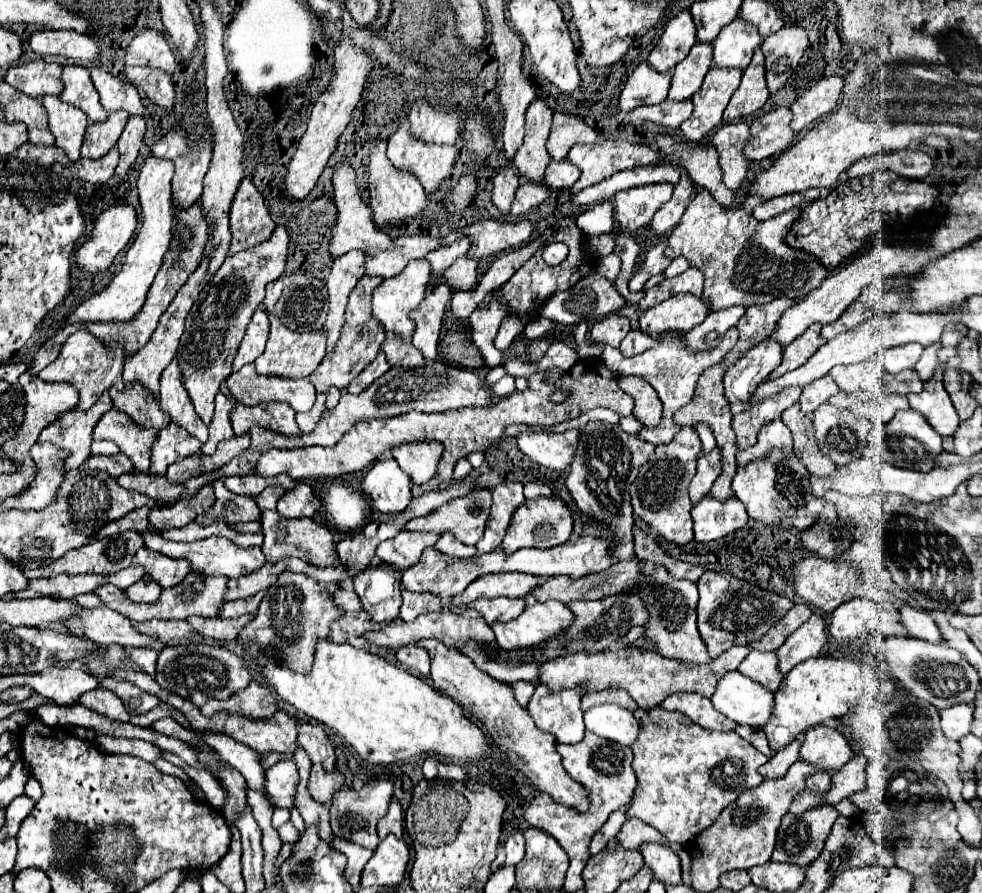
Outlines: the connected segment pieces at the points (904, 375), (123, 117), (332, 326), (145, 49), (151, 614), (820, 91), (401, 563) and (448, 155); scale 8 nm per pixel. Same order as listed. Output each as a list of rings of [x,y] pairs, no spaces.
[[[885,352],[873,354],[871,360],[861,362],[861,364],[851,364],[851,366],[837,366],[833,368],[829,374],[833,376],[835,384],[839,386],[839,392],[833,394],[827,402],[839,410],[847,410],[853,412],[855,416],[859,416],[859,442],[863,446],[861,450],[861,458],[873,458],[873,460],[883,460],[883,450],[885,450],[885,440],[887,440],[887,432],[884,422],[889,422],[889,418],[893,418],[895,412],[907,410],[910,408],[908,396],[895,392],[899,382],[905,382],[907,378],[917,376],[914,366],[901,370],[897,374],[889,374],[885,368]]]
[[[113,112],[109,114],[107,122],[101,124],[89,124],[85,138],[83,138],[83,150],[81,156],[83,158],[103,158],[119,140],[125,122],[129,120],[129,114],[125,112]]]
[[[351,250],[343,254],[341,258],[335,258],[333,270],[327,278],[327,290],[329,290],[329,314],[325,322],[327,330],[327,352],[333,352],[333,346],[339,340],[339,332],[343,328],[343,314],[347,306],[347,298],[359,278],[365,274],[365,252]]]
[[[141,30],[133,42],[127,48],[125,54],[125,64],[127,66],[149,66],[149,68],[159,68],[167,72],[169,76],[177,68],[175,56],[169,48],[169,42],[161,32],[155,30]]]
[[[189,574],[181,584],[167,588],[161,592],[161,598],[157,602],[151,604],[137,604],[131,602],[123,590],[119,590],[117,586],[99,586],[95,590],[95,594],[101,598],[103,606],[117,610],[119,614],[125,614],[125,618],[129,618],[131,622],[145,622],[145,620],[185,620],[189,616],[217,616],[217,610],[223,602],[225,596],[225,586],[227,586],[227,578],[225,576],[205,576],[205,574]]]
[[[839,76],[823,78],[821,82],[817,82],[815,86],[811,86],[791,106],[791,112],[793,112],[791,130],[793,132],[801,132],[811,122],[815,122],[817,118],[829,114],[835,108],[837,100],[839,100],[841,88],[843,88],[843,78],[839,78]]]
[[[401,530],[395,538],[385,540],[379,544],[379,558],[383,562],[395,564],[397,569],[408,569],[417,564],[423,550],[429,546],[435,546],[437,534],[421,534],[421,532],[407,532]]]
[[[405,120],[401,128],[389,138],[387,154],[397,168],[403,168],[415,174],[423,184],[425,192],[431,194],[451,174],[457,148],[437,146],[429,142],[423,144],[419,138],[413,138],[409,130],[409,122]]]

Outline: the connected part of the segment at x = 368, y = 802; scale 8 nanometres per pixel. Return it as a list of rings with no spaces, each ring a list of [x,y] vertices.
[[[389,780],[369,782],[361,790],[347,788],[347,790],[335,792],[333,802],[331,802],[331,828],[333,828],[333,834],[337,834],[339,838],[345,838],[345,840],[351,840],[359,846],[375,850],[377,842],[379,842],[377,822],[387,812],[387,806],[391,802],[391,794],[393,794],[393,784]]]

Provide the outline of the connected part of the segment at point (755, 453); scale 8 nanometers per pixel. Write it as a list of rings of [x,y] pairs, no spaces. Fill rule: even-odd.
[[[781,420],[767,422],[759,430],[757,444],[753,446],[753,450],[739,450],[739,464],[745,468],[753,460],[767,458],[773,448],[781,448],[785,454],[791,454],[793,452],[793,436],[791,436],[791,430]]]

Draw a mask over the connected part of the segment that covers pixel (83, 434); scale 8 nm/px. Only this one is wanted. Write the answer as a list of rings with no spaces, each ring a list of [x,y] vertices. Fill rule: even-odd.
[[[105,392],[89,410],[69,410],[57,422],[53,422],[47,430],[41,432],[39,442],[49,440],[55,446],[63,446],[71,450],[71,456],[65,460],[67,470],[79,468],[85,458],[91,456],[93,442],[93,426],[97,426],[99,418],[113,408],[109,394]]]

